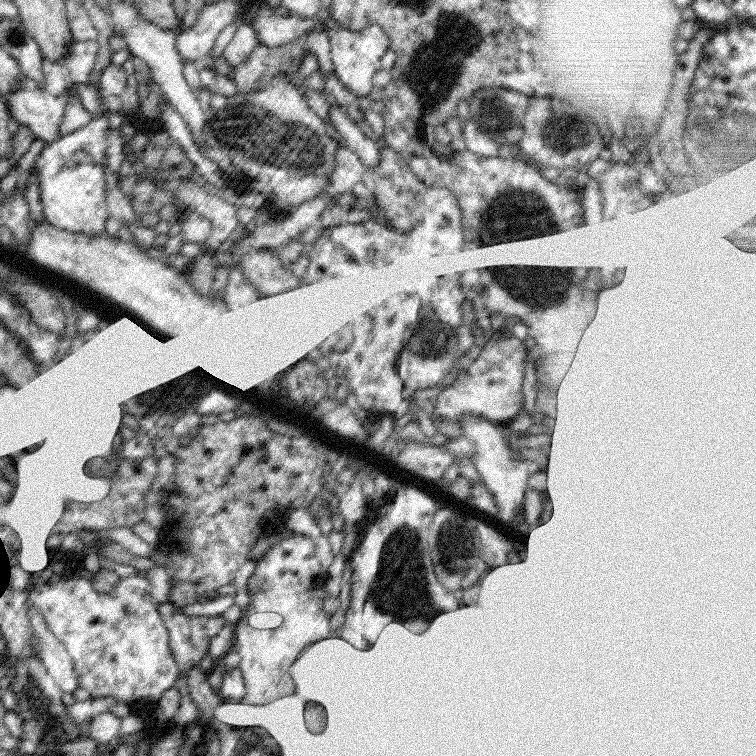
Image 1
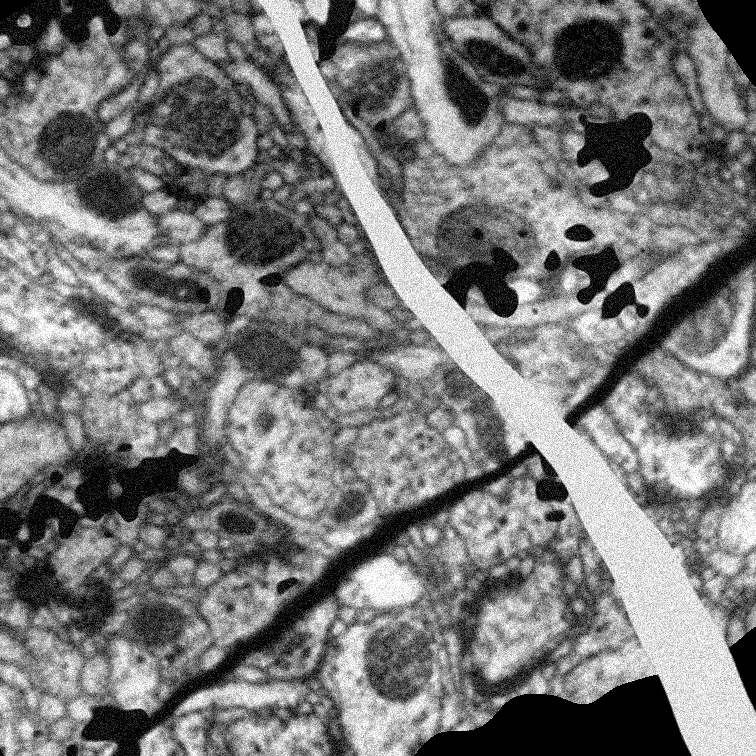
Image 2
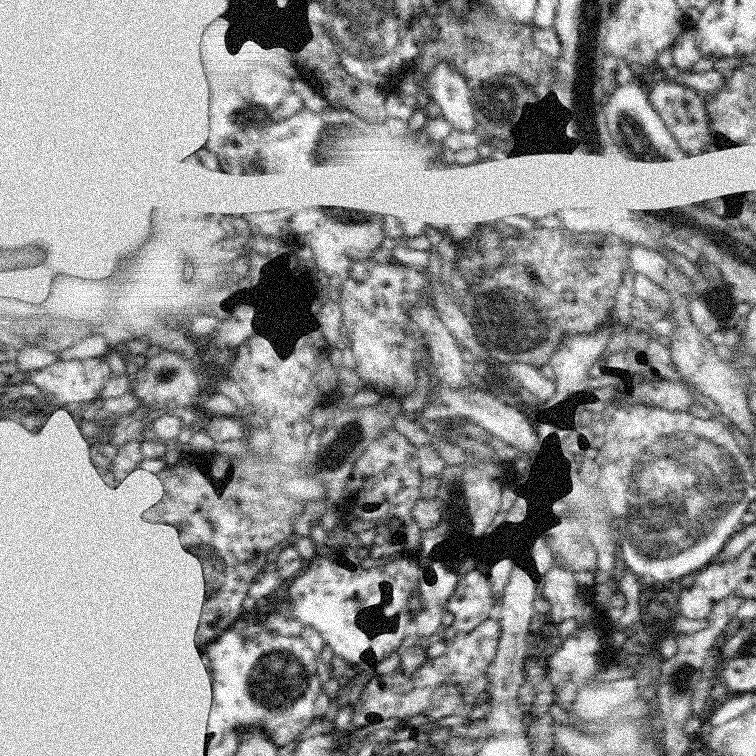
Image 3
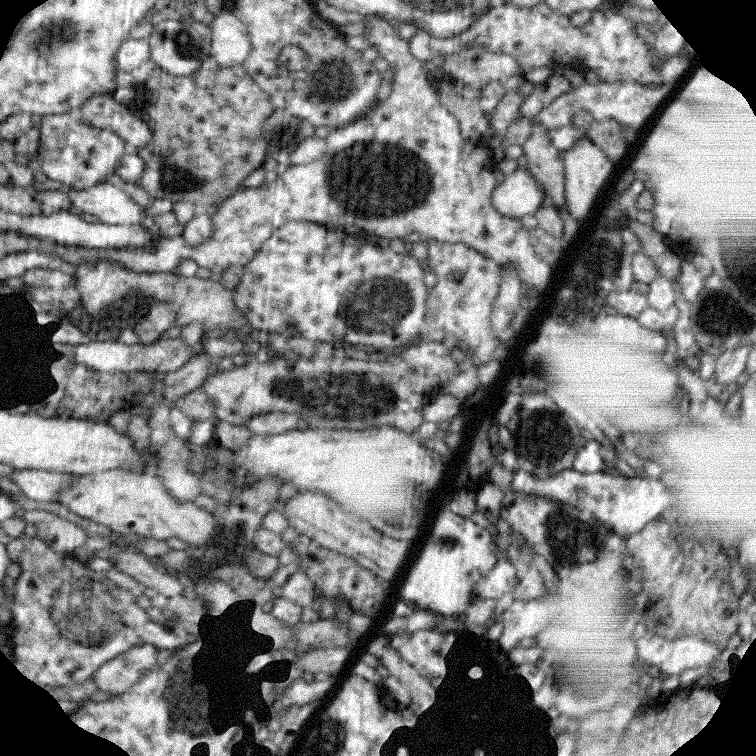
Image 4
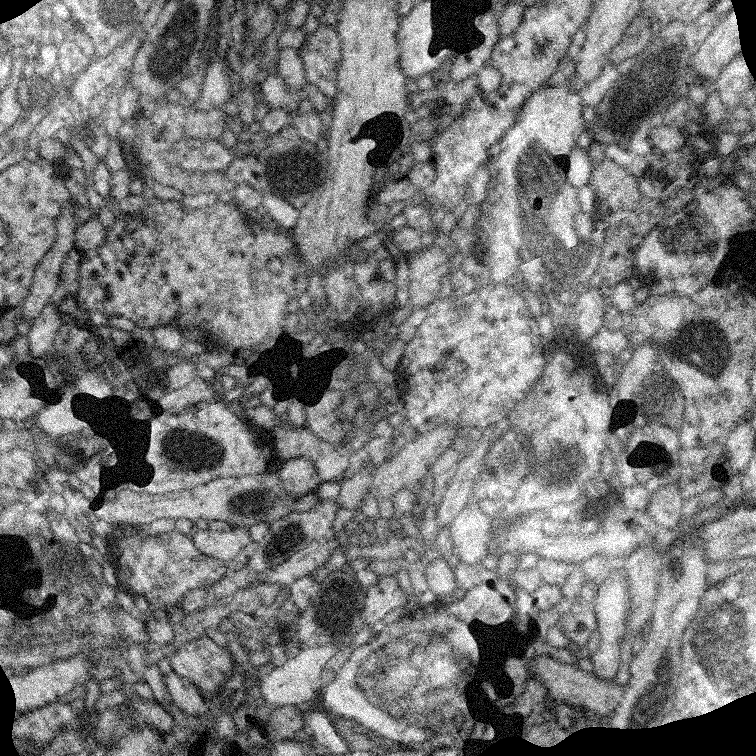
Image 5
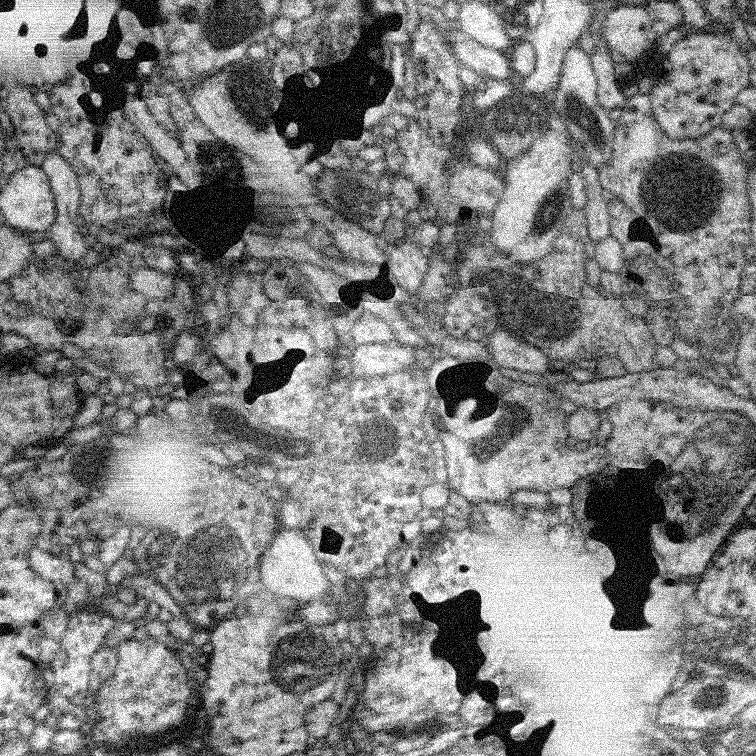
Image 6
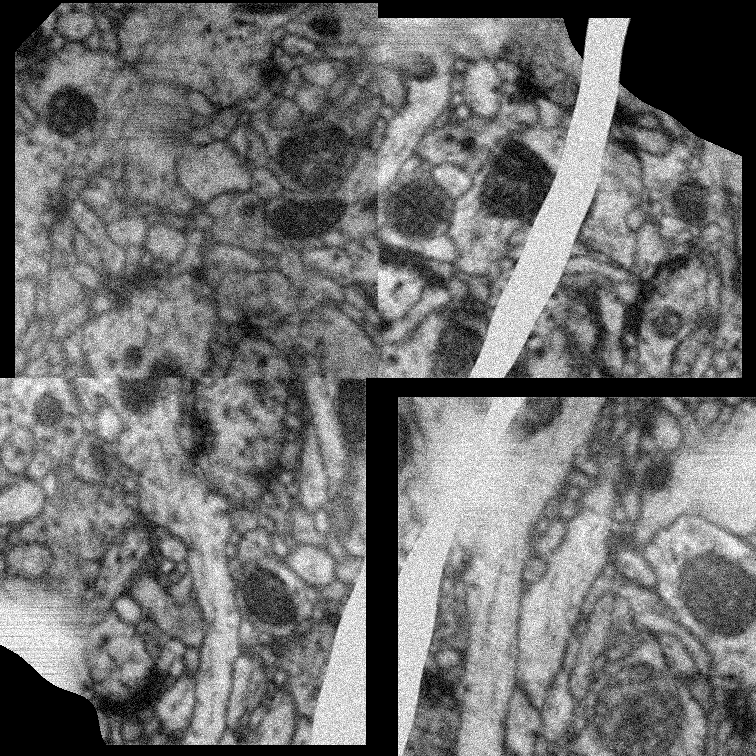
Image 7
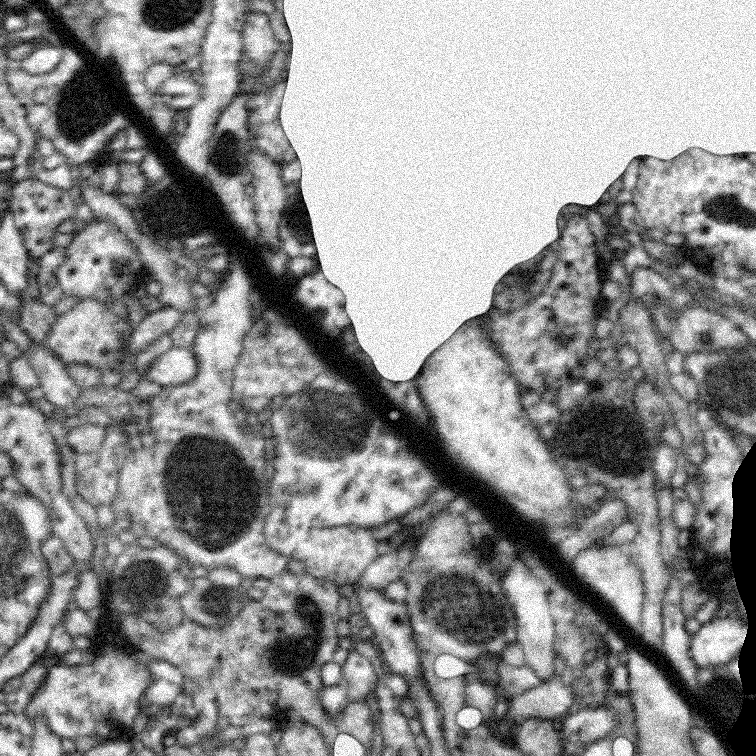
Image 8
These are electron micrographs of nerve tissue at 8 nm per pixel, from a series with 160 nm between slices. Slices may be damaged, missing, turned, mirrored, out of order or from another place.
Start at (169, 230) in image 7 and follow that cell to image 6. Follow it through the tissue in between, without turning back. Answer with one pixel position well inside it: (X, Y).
(509, 352)

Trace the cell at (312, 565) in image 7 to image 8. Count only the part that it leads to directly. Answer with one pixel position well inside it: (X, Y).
(534, 632)

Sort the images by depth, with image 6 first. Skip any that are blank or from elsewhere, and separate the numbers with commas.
6, 2, 3, 5, 1, 8, 4, 7

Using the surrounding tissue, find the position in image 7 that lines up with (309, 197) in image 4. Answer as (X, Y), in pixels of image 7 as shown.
(160, 440)

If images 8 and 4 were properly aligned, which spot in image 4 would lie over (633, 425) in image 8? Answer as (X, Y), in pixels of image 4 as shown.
(219, 588)

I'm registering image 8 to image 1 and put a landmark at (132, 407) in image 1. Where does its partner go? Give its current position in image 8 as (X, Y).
(637, 402)

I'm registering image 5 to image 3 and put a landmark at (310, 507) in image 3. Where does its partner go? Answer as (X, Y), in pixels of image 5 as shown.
(245, 359)

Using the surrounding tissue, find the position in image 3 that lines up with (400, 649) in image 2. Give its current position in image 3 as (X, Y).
(288, 673)

